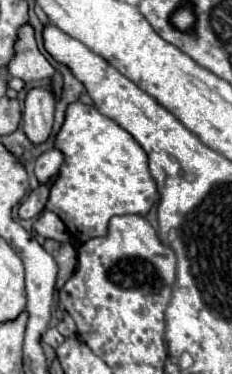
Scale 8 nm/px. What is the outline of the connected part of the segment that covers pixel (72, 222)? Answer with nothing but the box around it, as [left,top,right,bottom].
[46,100,158,242]

